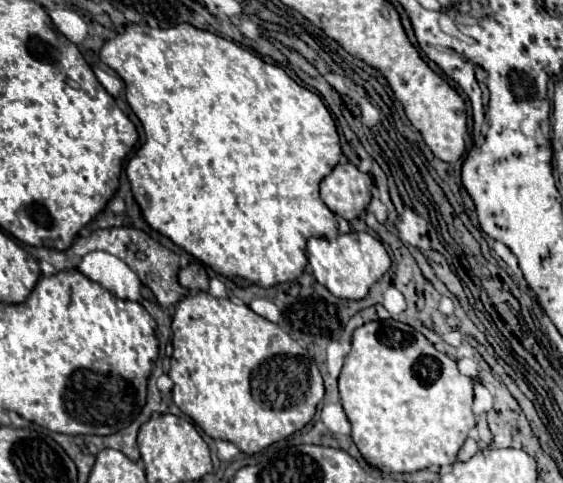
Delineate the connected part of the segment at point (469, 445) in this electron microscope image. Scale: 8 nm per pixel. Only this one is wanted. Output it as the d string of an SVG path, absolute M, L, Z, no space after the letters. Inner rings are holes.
M469 437L469 439L465 441L465 445L461 447L461 451L459 451L459 461L467 461L469 457L473 457L473 455L477 453L477 449L479 449L477 441L475 441L473 437Z

